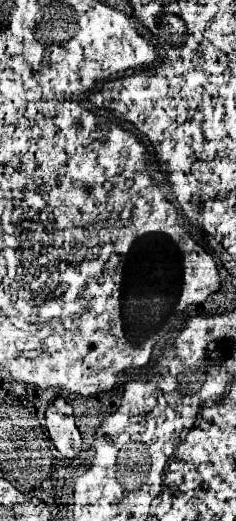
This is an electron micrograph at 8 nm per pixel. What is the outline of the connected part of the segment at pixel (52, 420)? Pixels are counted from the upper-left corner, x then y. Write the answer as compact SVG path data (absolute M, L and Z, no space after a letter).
M58 397L46 411L46 427L50 433L50 439L54 441L56 449L66 459L76 459L82 451L82 437L74 423L72 407Z

